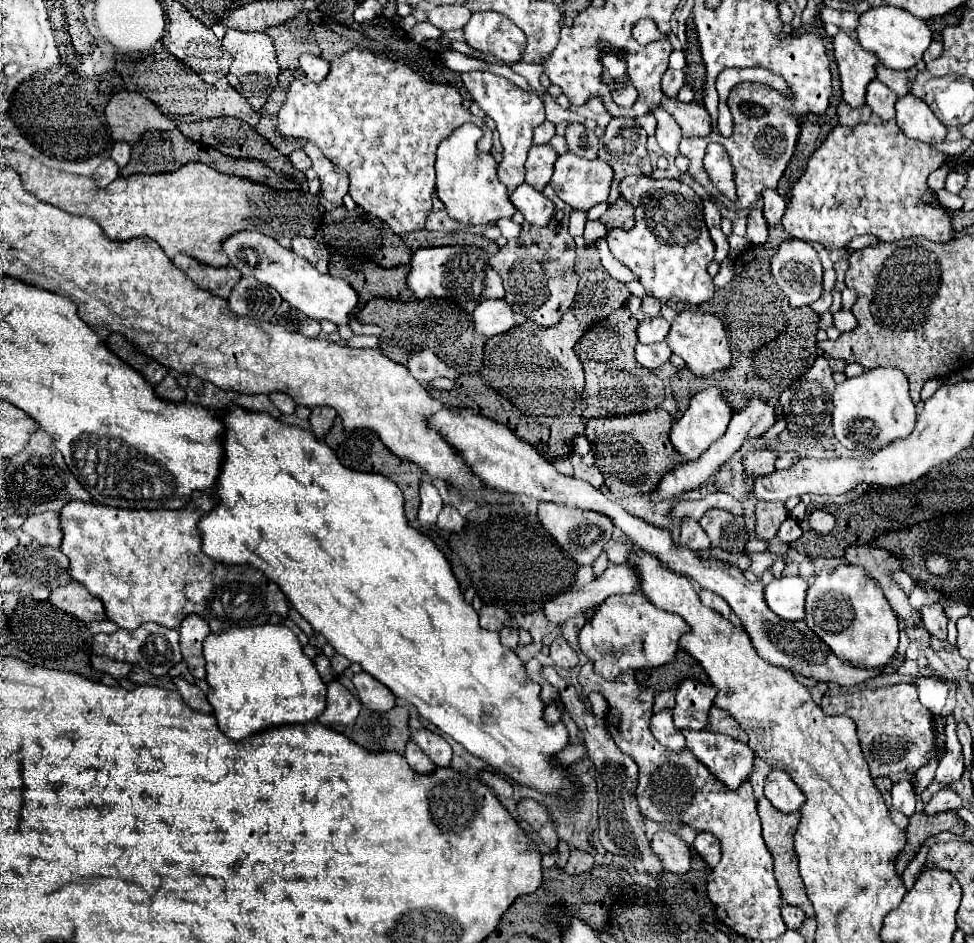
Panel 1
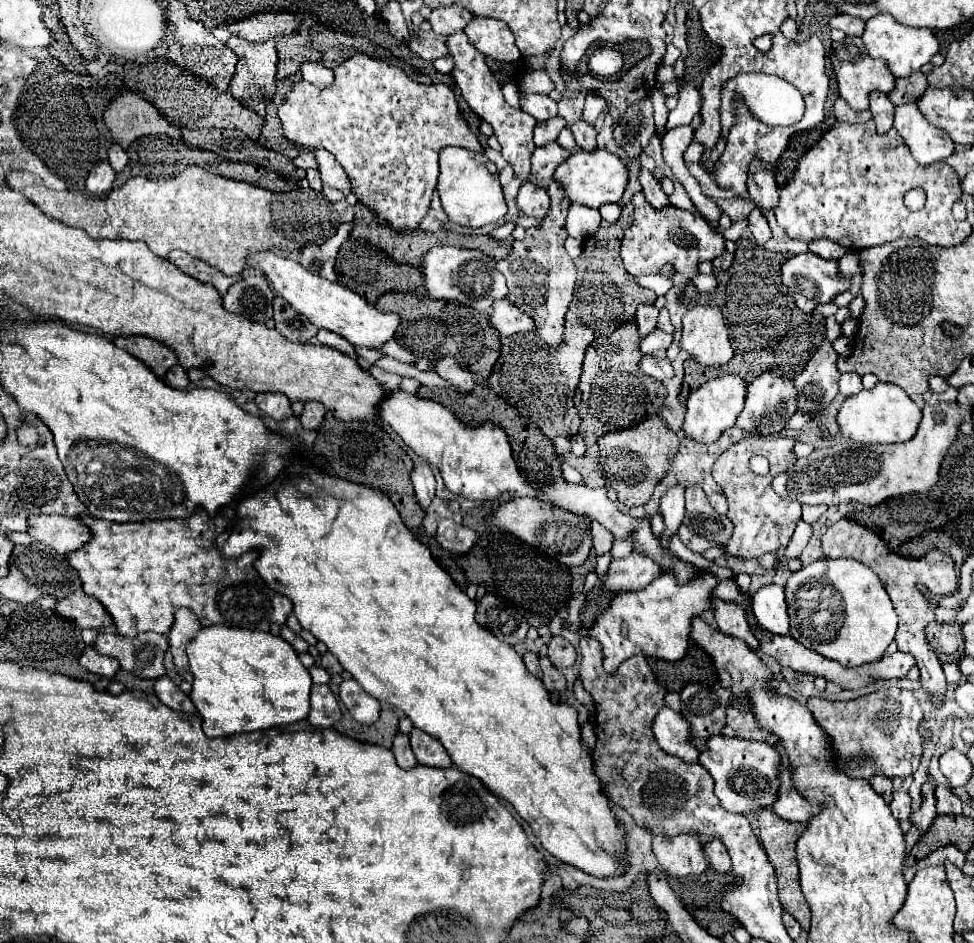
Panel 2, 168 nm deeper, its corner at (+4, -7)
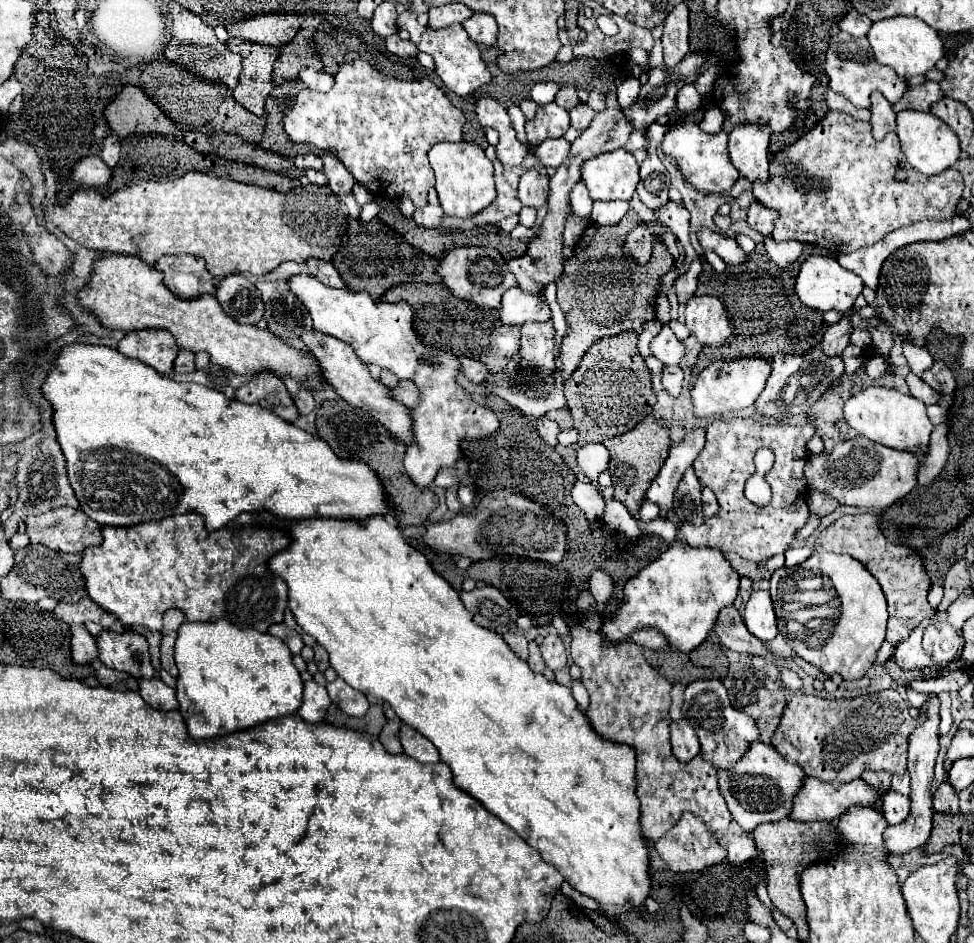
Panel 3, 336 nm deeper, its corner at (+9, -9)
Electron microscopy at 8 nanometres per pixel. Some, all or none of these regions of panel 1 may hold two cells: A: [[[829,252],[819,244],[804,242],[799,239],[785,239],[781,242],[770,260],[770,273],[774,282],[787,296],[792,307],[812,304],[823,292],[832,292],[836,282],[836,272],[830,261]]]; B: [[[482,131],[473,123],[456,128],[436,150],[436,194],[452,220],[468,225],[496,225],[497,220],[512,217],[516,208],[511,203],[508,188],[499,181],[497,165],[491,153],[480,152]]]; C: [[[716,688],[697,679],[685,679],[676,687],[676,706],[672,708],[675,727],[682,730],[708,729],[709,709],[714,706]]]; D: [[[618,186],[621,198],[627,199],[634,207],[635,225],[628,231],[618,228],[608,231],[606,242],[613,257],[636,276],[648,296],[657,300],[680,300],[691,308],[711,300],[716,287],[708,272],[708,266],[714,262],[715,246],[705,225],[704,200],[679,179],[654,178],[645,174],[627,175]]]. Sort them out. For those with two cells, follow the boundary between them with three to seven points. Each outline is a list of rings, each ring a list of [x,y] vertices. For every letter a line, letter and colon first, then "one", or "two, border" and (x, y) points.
A: two, border (814, 244), (813, 248), (822, 266), (822, 292)
B: one
C: one
D: one

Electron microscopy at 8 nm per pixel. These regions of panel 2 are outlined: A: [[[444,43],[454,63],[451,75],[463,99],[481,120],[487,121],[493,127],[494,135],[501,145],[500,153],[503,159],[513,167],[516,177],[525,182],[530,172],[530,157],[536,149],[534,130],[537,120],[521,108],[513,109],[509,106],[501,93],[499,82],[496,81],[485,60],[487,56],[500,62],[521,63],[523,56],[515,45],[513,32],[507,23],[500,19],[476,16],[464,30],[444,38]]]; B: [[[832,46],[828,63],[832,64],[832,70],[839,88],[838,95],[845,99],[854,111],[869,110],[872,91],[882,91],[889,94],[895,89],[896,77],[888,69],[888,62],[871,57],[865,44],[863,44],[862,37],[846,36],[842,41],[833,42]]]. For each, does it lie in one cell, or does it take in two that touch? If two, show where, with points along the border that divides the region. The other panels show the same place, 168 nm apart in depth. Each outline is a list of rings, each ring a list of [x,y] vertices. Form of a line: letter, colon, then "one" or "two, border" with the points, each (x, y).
A: two, border (464, 30), (468, 40), (484, 56)
B: one

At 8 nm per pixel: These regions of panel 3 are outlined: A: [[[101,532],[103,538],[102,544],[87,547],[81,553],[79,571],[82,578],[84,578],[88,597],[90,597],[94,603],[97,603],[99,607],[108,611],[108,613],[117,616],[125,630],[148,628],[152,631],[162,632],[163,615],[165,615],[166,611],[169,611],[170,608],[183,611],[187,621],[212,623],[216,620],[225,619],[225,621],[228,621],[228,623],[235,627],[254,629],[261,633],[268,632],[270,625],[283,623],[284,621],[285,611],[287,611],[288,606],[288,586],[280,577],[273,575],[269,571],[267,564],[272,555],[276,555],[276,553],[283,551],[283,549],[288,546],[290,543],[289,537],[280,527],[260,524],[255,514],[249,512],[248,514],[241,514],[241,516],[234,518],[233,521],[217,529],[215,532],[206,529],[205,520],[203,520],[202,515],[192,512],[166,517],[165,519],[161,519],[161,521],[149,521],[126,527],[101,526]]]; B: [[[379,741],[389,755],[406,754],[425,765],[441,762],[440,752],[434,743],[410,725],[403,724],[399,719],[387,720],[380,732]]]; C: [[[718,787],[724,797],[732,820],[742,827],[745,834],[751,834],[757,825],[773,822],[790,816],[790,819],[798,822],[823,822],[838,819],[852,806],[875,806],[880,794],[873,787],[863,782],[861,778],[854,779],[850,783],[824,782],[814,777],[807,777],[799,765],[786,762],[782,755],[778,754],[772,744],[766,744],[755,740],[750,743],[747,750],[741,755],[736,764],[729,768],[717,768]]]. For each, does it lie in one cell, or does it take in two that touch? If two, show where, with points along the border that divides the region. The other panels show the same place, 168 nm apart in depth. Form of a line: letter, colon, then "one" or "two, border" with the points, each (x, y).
A: one
B: two, border (402, 723), (399, 727), (398, 738), (404, 753)
C: two, border (806, 775), (793, 795), (789, 815)

